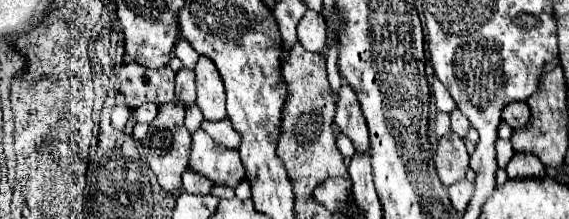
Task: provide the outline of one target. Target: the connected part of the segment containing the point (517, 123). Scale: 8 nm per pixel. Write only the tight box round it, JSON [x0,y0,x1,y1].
[502,101,530,129]

